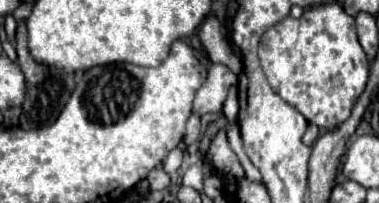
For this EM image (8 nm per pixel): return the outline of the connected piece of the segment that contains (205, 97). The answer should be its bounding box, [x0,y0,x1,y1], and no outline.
[193,65,237,113]

